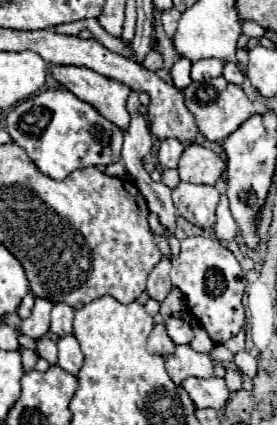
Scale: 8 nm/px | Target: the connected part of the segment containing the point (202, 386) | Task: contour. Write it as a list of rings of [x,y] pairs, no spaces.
[[[188,377],[182,387],[194,401],[196,409],[222,409],[230,397],[230,391],[226,387],[226,381],[220,377],[212,379],[198,379],[198,377]]]

